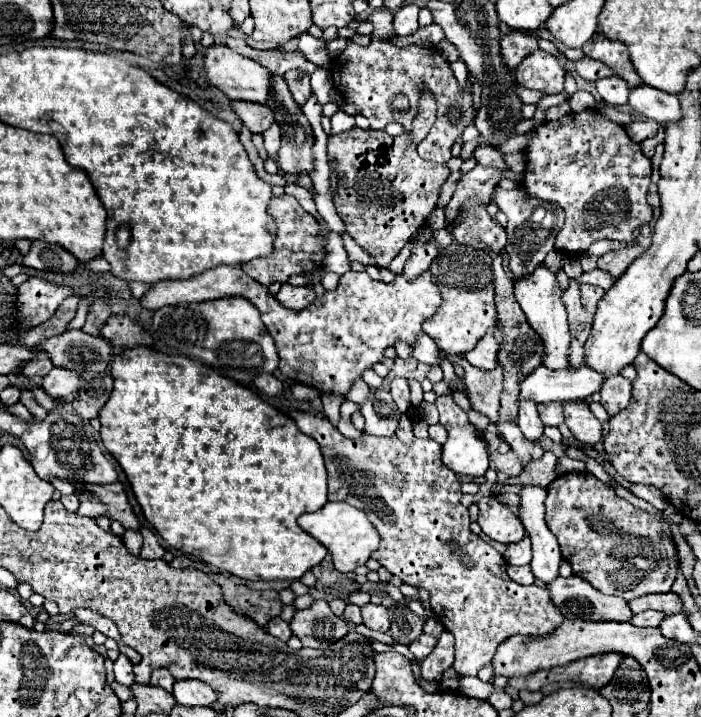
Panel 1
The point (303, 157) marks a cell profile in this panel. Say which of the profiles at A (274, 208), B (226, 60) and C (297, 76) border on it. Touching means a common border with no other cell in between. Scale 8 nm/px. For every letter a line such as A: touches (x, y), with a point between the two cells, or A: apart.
A: apart
B: touches (270, 89)
C: touches (290, 91)

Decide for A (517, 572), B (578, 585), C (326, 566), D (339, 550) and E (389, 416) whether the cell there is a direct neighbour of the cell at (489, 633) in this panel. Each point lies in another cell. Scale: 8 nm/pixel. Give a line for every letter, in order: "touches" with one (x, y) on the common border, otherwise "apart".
A: touches (515, 580)
B: touches (554, 603)
C: apart
D: touches (366, 517)
E: touches (377, 435)

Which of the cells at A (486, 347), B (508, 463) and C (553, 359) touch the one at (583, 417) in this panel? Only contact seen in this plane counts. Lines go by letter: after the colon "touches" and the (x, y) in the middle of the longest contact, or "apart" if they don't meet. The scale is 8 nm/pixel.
A: apart
B: apart
C: apart

